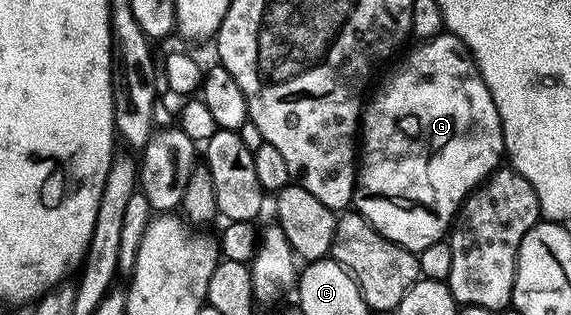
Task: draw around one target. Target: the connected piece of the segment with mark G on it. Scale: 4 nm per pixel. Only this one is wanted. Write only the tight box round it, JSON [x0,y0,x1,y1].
[353,33,504,253]

